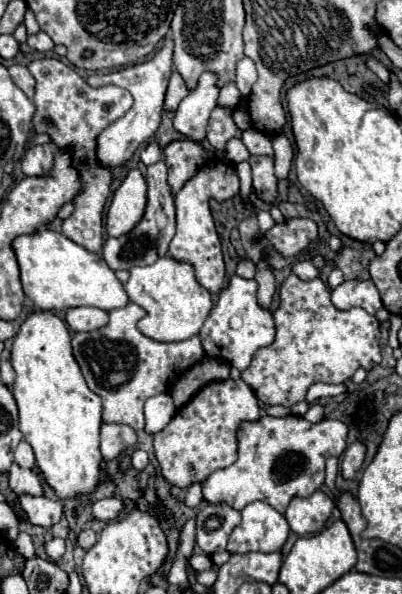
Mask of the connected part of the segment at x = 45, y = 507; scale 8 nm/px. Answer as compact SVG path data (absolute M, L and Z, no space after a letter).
M20 495L20 505L28 515L28 521L32 525L50 529L62 519L62 503L52 501L48 497L30 497L30 495Z

